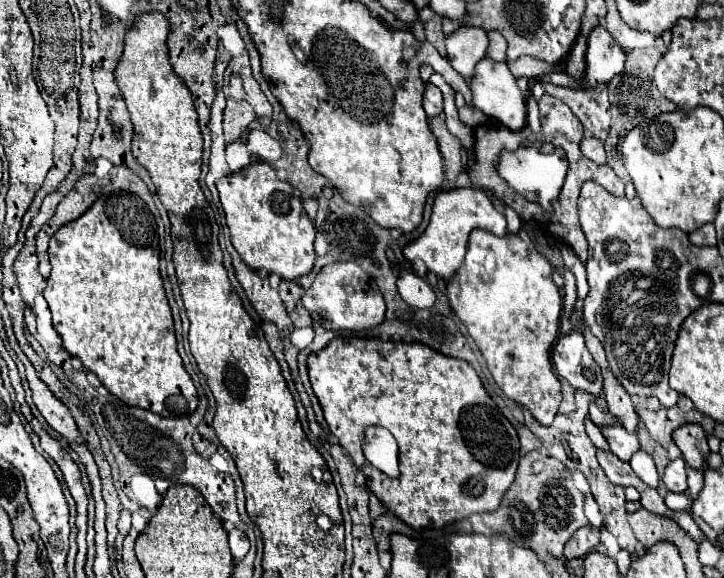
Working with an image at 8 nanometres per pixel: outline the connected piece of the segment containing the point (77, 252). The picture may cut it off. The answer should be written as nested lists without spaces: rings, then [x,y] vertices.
[[[127,192],[103,194],[83,216],[61,226],[49,240],[53,270],[43,296],[49,302],[53,326],[63,340],[63,348],[79,358],[85,370],[95,372],[111,394],[125,400],[125,404],[157,412],[159,416],[181,418],[197,408],[197,390],[175,346],[173,316],[159,276],[159,240],[155,228],[155,218],[141,198]]]

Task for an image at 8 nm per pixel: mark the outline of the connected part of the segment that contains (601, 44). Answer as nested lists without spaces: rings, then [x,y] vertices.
[[[595,26],[589,34],[587,70],[583,86],[607,84],[615,74],[623,70],[623,64],[625,64],[623,48],[603,26]]]

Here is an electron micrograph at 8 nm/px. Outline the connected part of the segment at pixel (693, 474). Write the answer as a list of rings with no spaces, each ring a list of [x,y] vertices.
[[[687,468],[687,478],[689,478],[687,494],[691,494],[691,498],[697,498],[697,492],[701,492],[701,484],[703,484],[703,472],[695,468]]]

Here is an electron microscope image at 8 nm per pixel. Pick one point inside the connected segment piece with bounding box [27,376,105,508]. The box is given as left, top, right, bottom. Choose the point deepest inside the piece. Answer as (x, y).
(55, 413)

